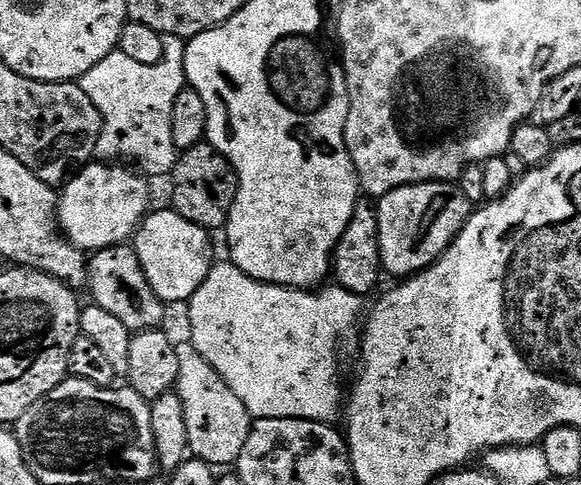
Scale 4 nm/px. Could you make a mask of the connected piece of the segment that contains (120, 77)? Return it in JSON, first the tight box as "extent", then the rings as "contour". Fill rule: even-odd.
{"extent":[80,36,186,177],"contour":[[[165,36],[164,56],[154,66],[146,66],[117,50],[80,77],[80,88],[86,90],[86,98],[98,106],[98,114],[102,118],[95,155],[97,161],[116,162],[121,156],[124,160],[137,160],[144,164],[143,171],[149,177],[171,177],[178,149],[170,131],[170,113],[178,94],[186,87],[184,45],[185,41],[176,36]]]}

